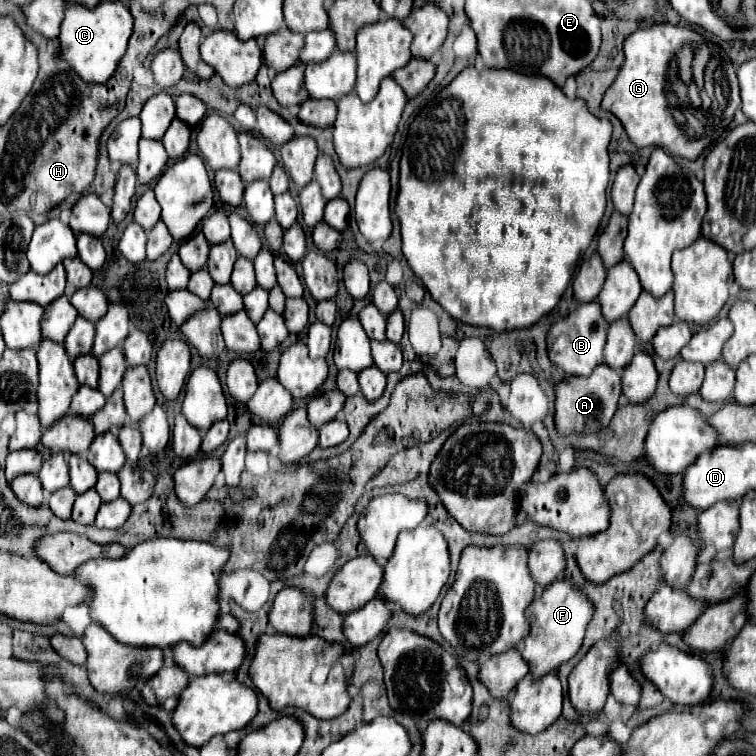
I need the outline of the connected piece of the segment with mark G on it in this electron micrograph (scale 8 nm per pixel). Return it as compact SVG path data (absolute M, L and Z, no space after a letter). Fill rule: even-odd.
M663 25L637 29L633 35L625 39L623 51L625 51L625 61L619 69L617 79L607 89L601 107L613 113L621 121L635 147L639 149L661 147L669 155L695 161L711 145L713 139L711 137L689 139L685 131L675 123L669 111L669 103L665 97L665 83L667 83L667 65L675 57L675 47L671 45L671 41L667 41L663 33Z

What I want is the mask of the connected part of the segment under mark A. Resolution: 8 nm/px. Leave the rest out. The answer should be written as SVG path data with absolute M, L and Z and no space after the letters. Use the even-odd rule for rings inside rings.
M601 363L593 369L589 377L565 377L555 385L555 429L561 437L565 435L589 435L605 429L617 411L617 401L621 395L621 375L619 371Z

